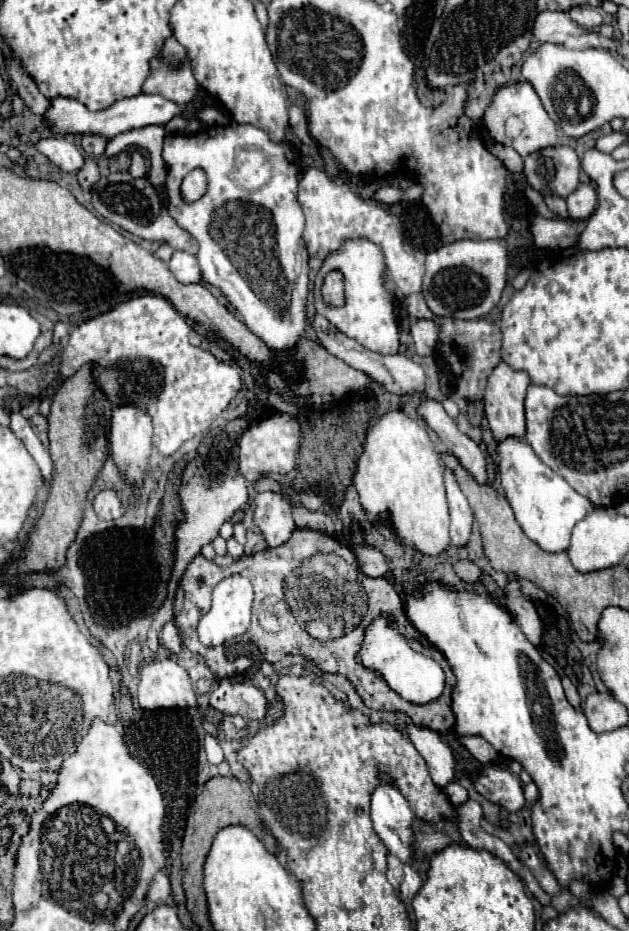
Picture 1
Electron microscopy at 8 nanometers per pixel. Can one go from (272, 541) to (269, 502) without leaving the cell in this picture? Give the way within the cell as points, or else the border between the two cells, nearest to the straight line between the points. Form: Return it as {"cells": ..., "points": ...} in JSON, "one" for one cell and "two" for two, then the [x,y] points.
{"cells":"one","points":[[271,530]]}

